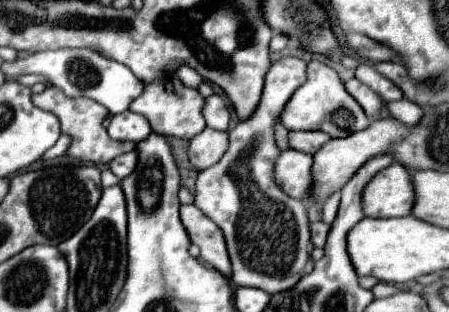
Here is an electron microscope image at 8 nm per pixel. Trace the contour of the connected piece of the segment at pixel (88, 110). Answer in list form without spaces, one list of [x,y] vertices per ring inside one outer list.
[[[49,85],[43,93],[33,95],[33,103],[39,109],[51,111],[51,113],[55,113],[59,117],[61,133],[71,137],[71,145],[69,145],[69,149],[65,153],[67,157],[75,157],[81,163],[105,165],[111,159],[115,159],[115,157],[135,149],[135,143],[131,143],[131,141],[113,141],[109,137],[107,129],[95,129],[95,125],[103,125],[103,119],[107,117],[107,109],[103,105],[99,105],[97,101],[93,101],[93,99],[87,99],[87,97],[67,97],[61,89]]]

